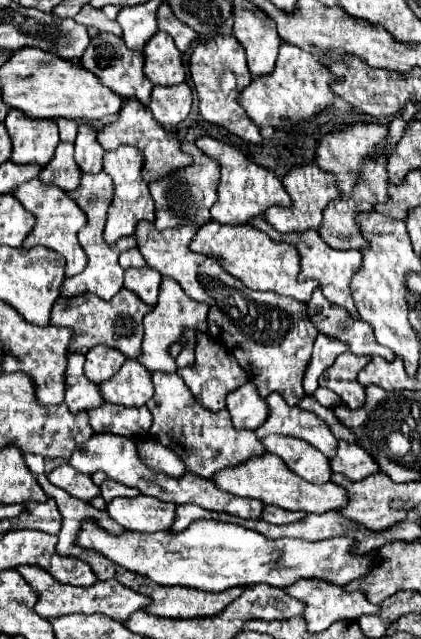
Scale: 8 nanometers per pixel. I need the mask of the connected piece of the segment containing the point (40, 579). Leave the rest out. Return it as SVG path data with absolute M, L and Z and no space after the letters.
M17 566L17 572L25 578L25 582L29 582L29 586L33 586L33 590L37 590L37 614L41 618L57 618L63 614L95 614L101 612L117 622L125 622L129 618L129 614L143 610L149 604L149 598L145 598L143 594L137 594L133 590L129 590L127 586L121 586L119 582L95 582L89 588L79 588L79 586L69 586L63 582L57 582L55 578L51 578L49 574L45 574L45 570L41 570L39 566Z

